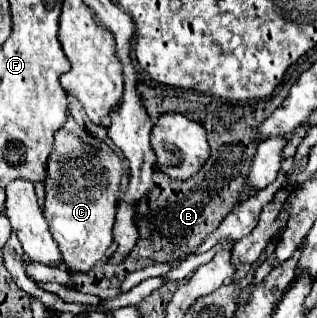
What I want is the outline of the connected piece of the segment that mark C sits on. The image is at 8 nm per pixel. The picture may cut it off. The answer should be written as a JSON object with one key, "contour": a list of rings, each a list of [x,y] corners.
{"contour":[[[67,114],[65,126],[55,134],[53,154],[49,154],[47,178],[43,184],[45,218],[59,244],[63,262],[71,272],[87,272],[93,264],[107,258],[107,250],[113,242],[113,214],[117,212],[123,174],[123,160],[101,138],[89,134]]]}

